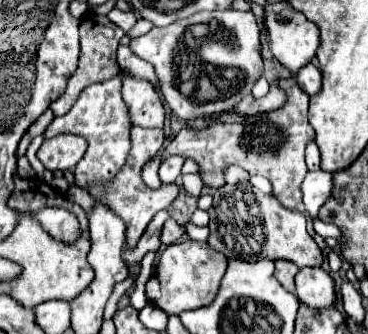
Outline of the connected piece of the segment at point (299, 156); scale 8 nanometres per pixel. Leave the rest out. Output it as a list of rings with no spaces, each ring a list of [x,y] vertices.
[[[279,79],[279,85],[287,93],[287,103],[279,111],[269,111],[257,115],[251,123],[245,125],[209,125],[205,129],[183,127],[177,137],[167,145],[165,153],[147,162],[142,169],[144,183],[153,189],[160,187],[162,182],[157,176],[160,164],[175,151],[187,151],[187,157],[195,159],[201,167],[199,175],[205,185],[221,187],[223,185],[223,169],[229,163],[241,163],[245,171],[251,175],[263,175],[273,185],[273,195],[291,211],[305,211],[301,201],[301,181],[307,173],[305,165],[305,143],[313,141],[315,131],[307,121],[309,95],[301,91],[295,79]]]

